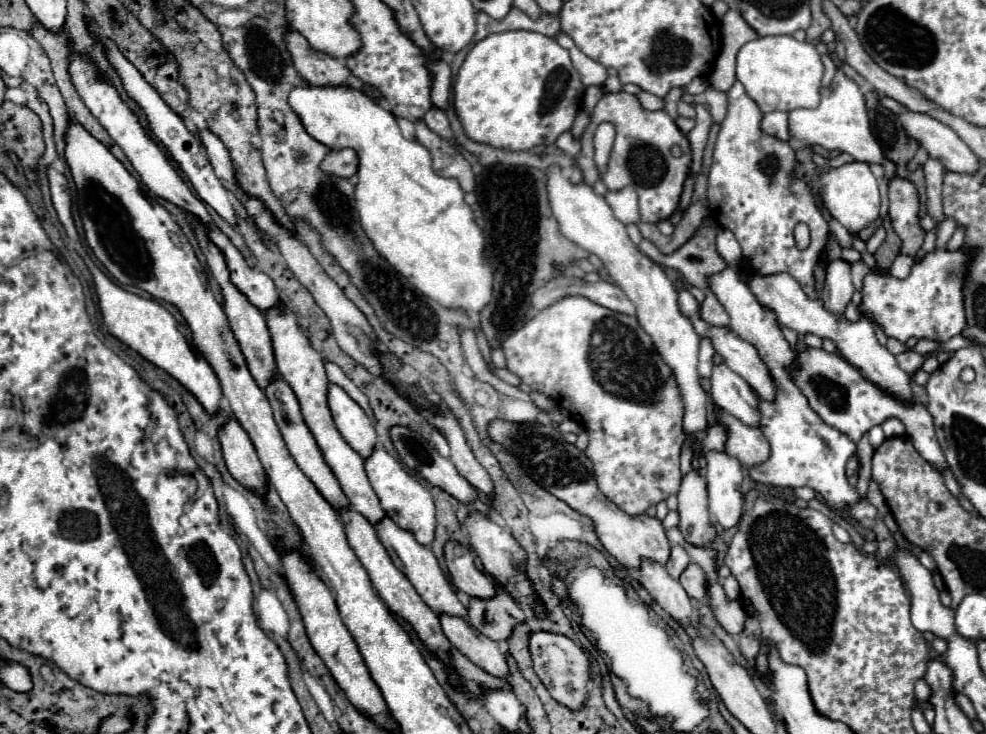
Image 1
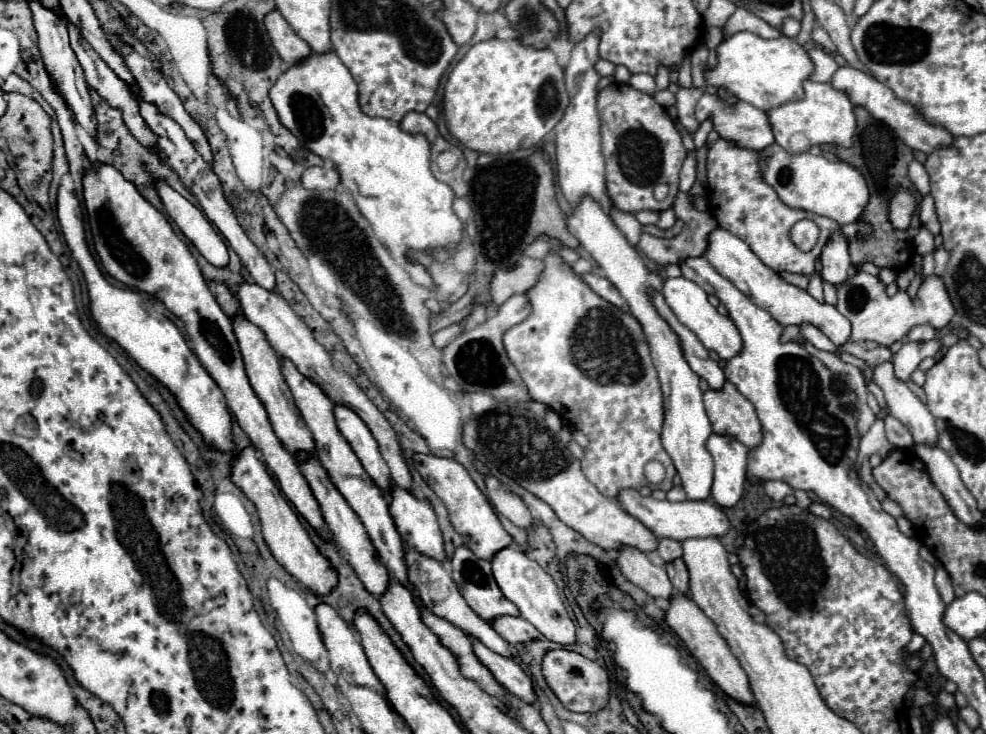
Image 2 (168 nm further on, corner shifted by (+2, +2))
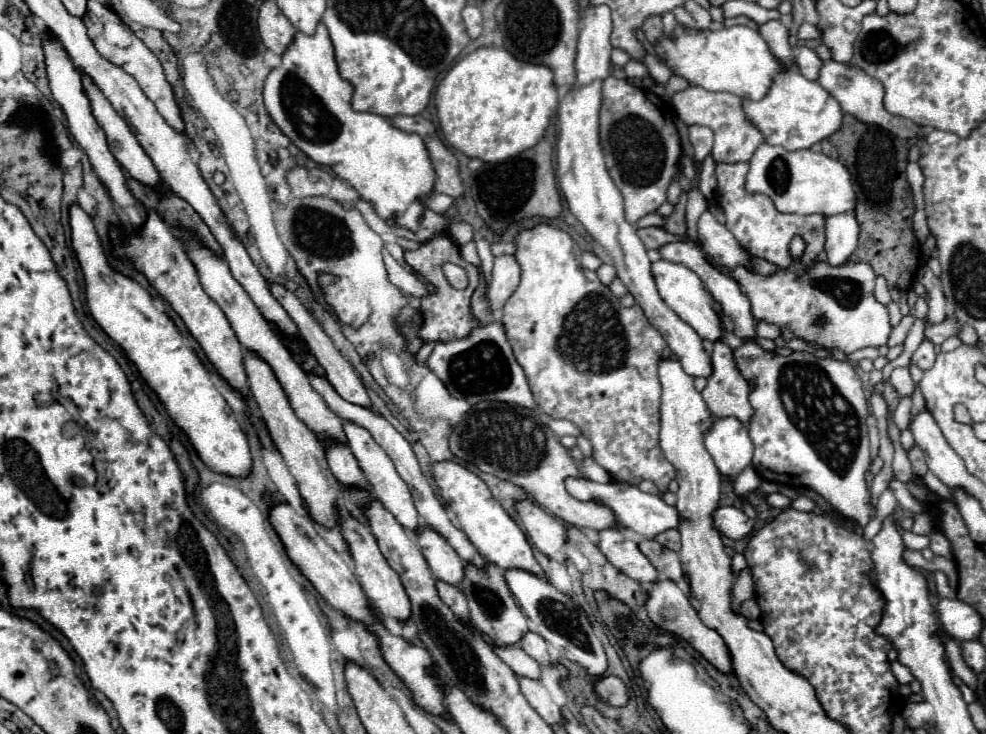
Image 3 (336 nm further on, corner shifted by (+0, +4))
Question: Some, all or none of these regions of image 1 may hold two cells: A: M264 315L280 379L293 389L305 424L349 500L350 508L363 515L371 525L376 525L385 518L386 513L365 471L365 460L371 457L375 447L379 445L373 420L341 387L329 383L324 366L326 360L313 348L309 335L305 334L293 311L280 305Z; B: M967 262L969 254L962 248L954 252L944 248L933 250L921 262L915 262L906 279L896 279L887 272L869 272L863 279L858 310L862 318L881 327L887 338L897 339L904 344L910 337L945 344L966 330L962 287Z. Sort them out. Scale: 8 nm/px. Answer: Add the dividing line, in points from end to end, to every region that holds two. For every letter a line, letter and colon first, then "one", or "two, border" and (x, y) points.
A: two, border (330, 384), (327, 389), (327, 404), (334, 424), (342, 438), (364, 460)
B: one

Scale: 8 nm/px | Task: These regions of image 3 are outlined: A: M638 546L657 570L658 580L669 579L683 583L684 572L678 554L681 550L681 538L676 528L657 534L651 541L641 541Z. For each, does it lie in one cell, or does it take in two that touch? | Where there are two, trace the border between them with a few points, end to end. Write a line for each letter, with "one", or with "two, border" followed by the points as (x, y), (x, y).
A: two, border (654, 540), (662, 546), (677, 552)

